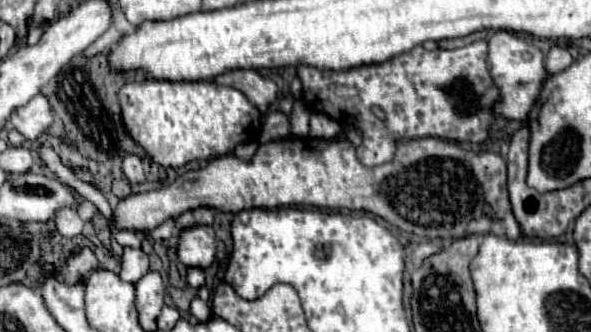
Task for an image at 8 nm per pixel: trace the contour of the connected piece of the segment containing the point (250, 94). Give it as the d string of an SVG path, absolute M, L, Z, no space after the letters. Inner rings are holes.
M229 70L225 74L215 76L213 82L241 90L261 110L263 116L267 112L267 106L275 102L275 96L277 96L275 82L259 76L255 70Z

